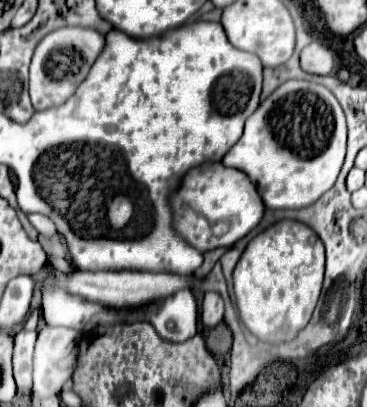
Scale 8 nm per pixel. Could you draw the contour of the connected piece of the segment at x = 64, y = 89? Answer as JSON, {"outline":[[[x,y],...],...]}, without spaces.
{"outline":[[[60,27],[36,47],[30,63],[30,99],[36,111],[62,105],[86,79],[92,63],[104,49],[104,35],[92,27]]]}

